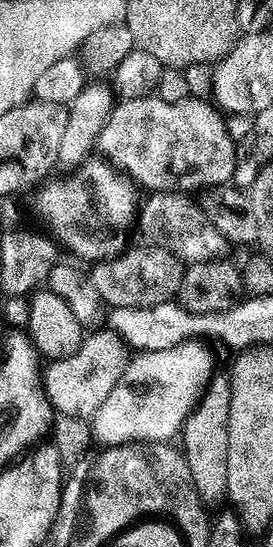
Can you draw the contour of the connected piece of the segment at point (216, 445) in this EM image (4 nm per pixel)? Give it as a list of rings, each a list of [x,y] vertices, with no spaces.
[[[213,375],[200,394],[192,412],[184,419],[182,451],[186,458],[186,466],[190,466],[190,474],[194,477],[194,486],[206,506],[225,503],[228,495],[228,471],[226,458],[230,458],[230,398],[232,397],[232,381],[227,375]]]

